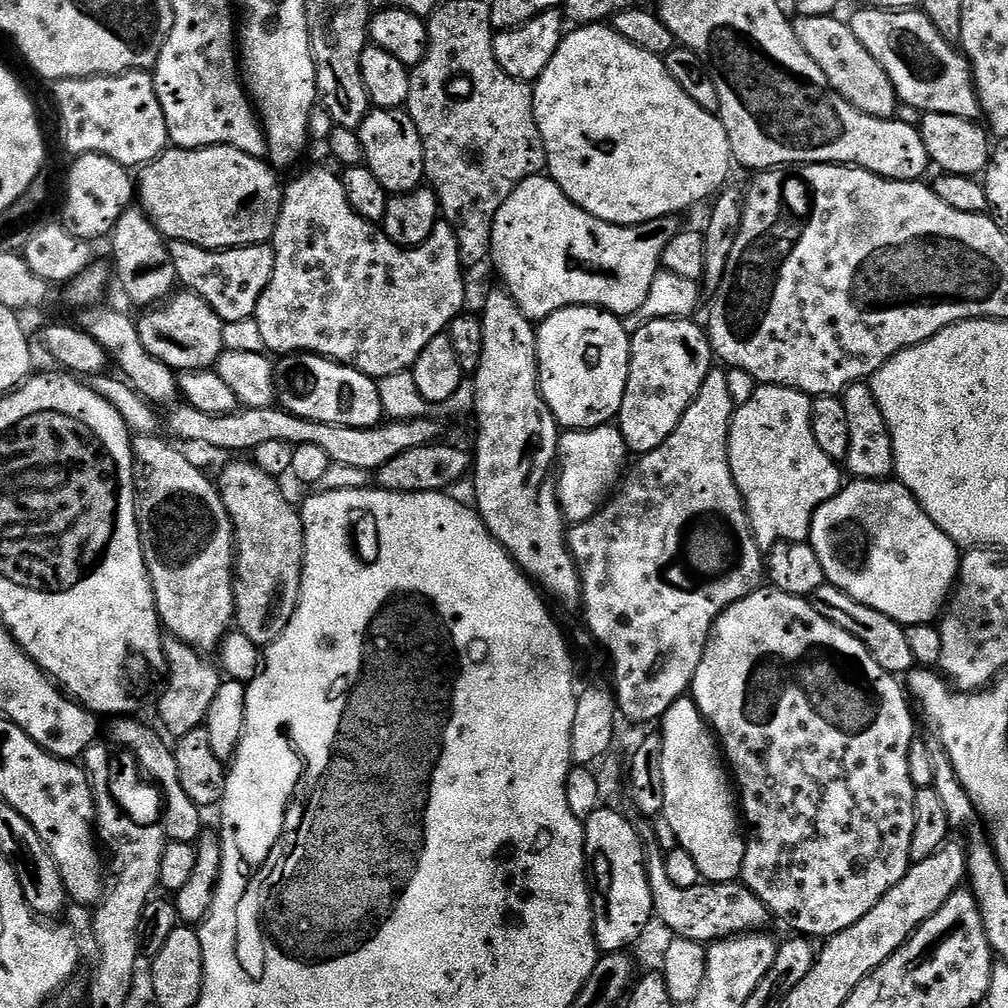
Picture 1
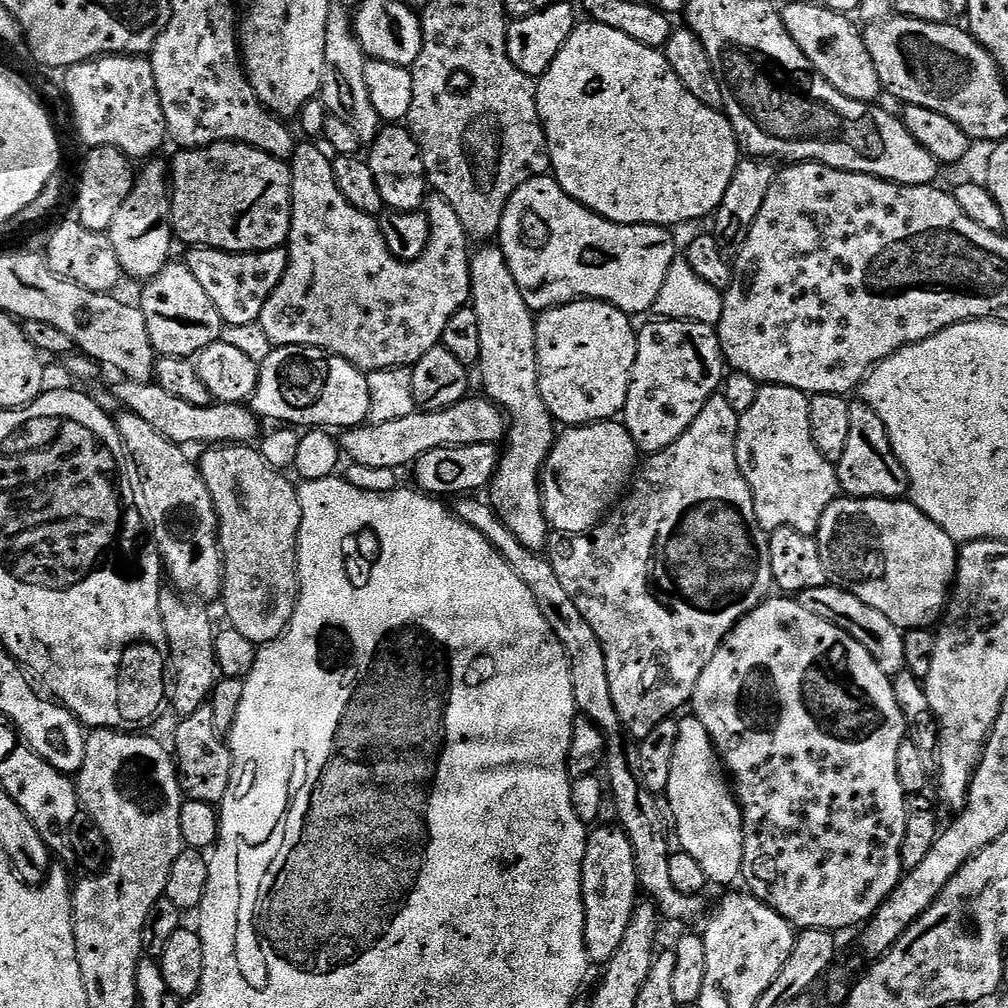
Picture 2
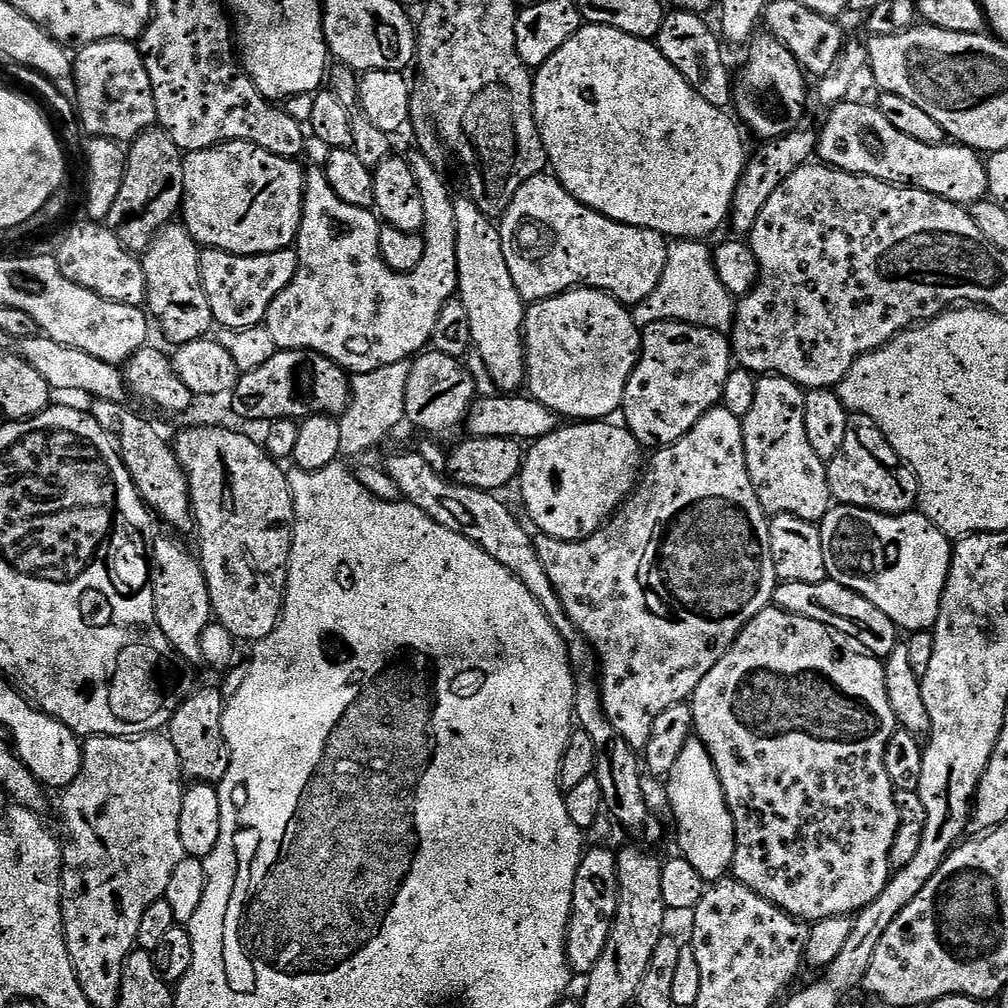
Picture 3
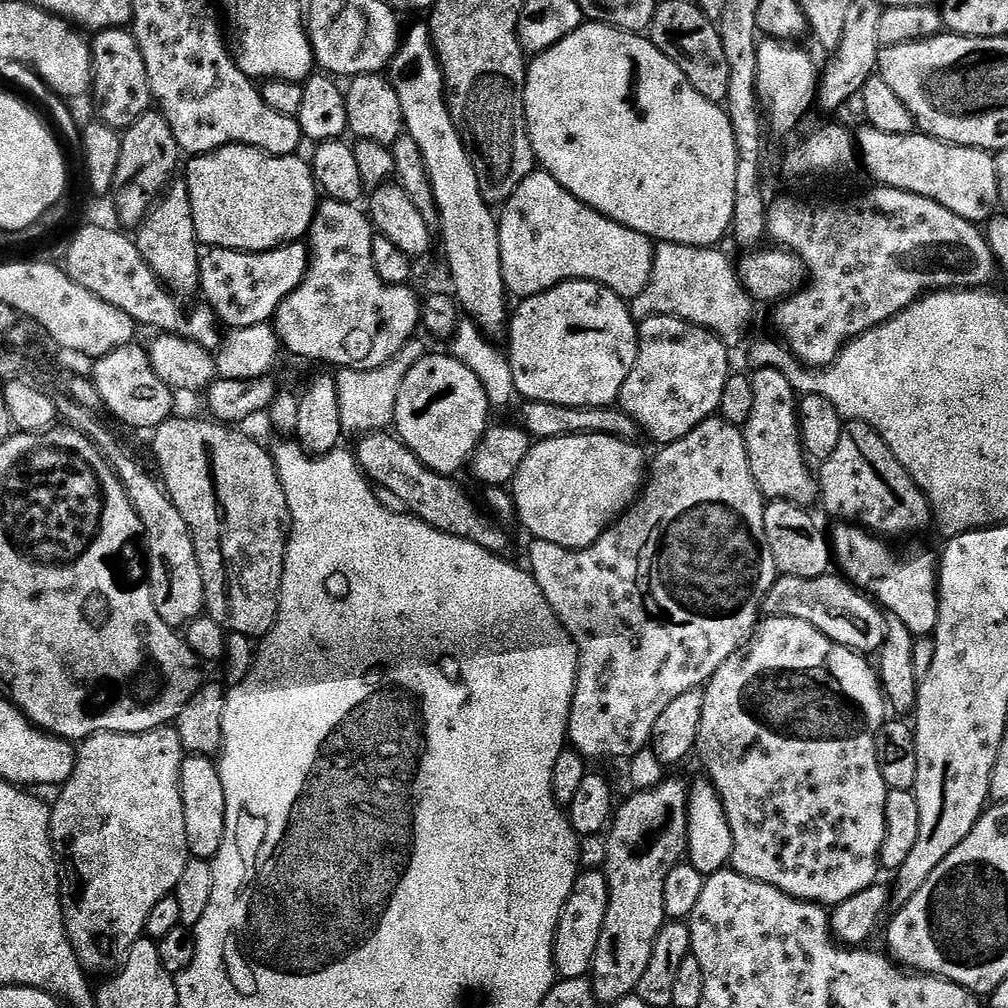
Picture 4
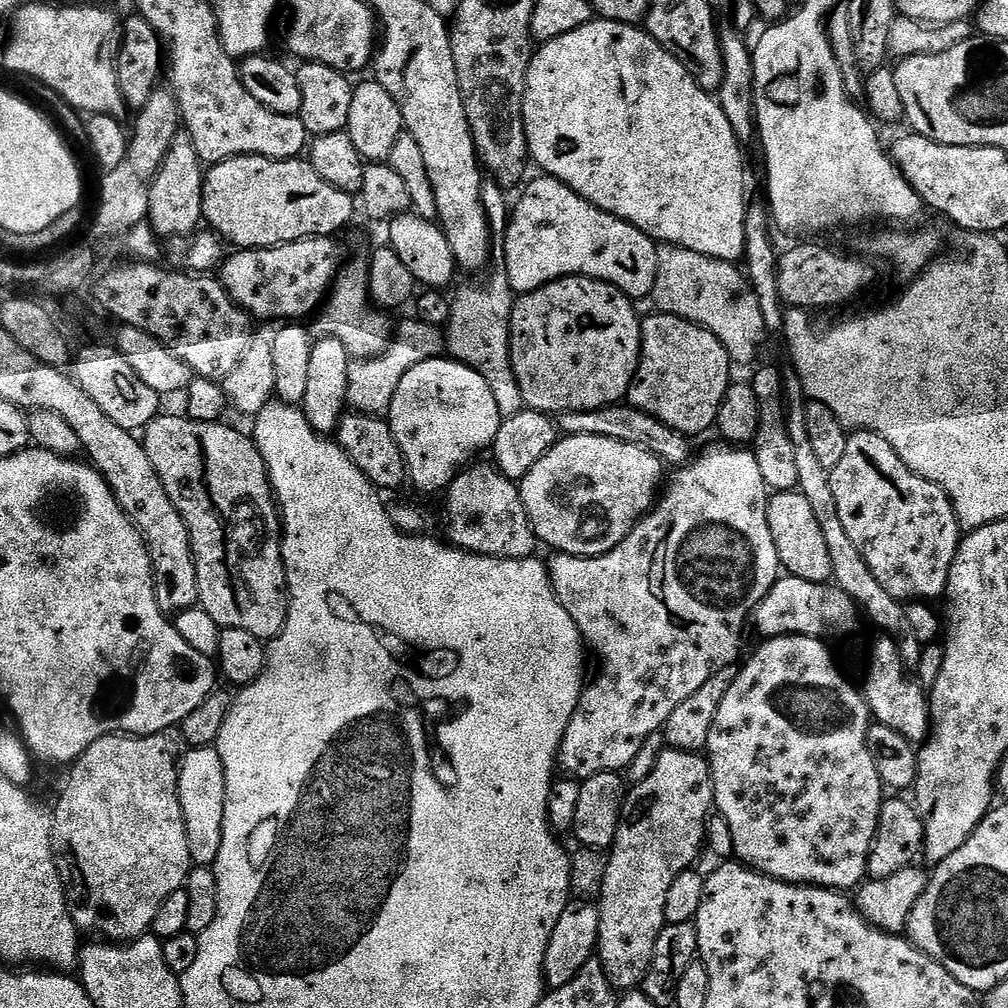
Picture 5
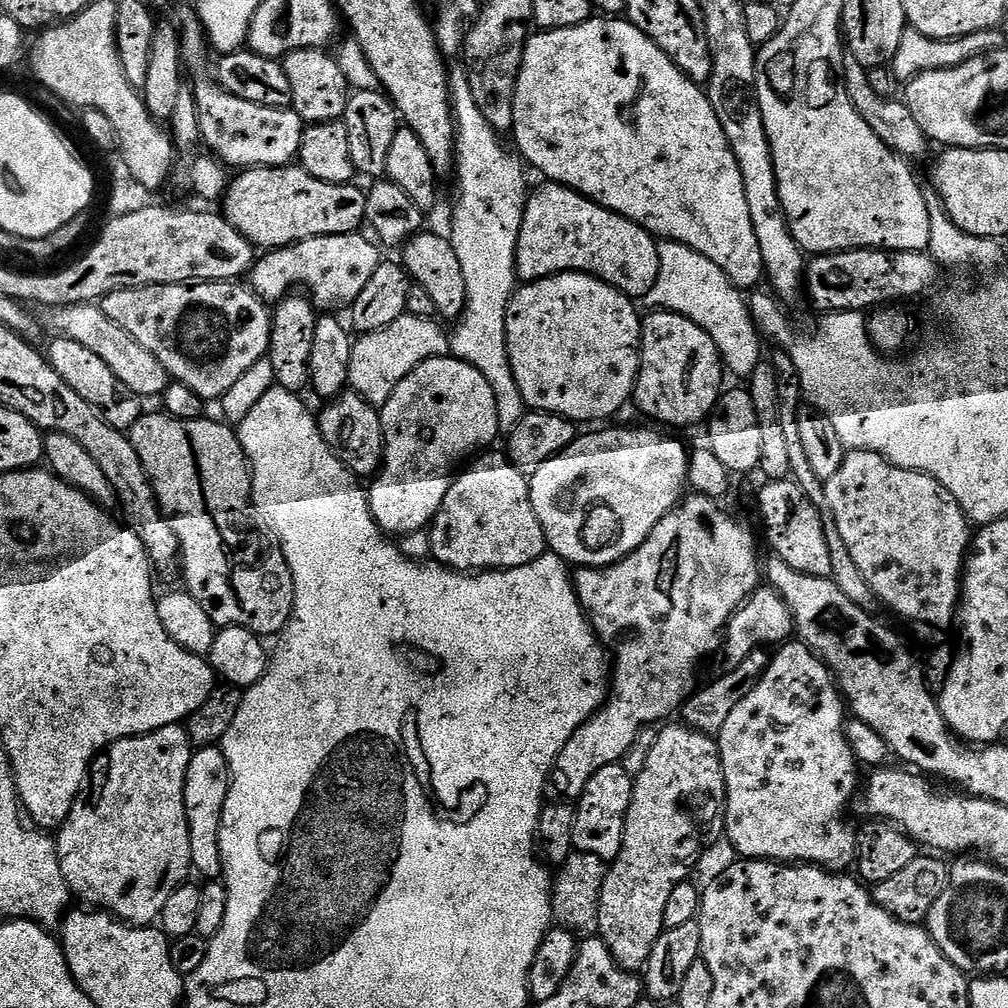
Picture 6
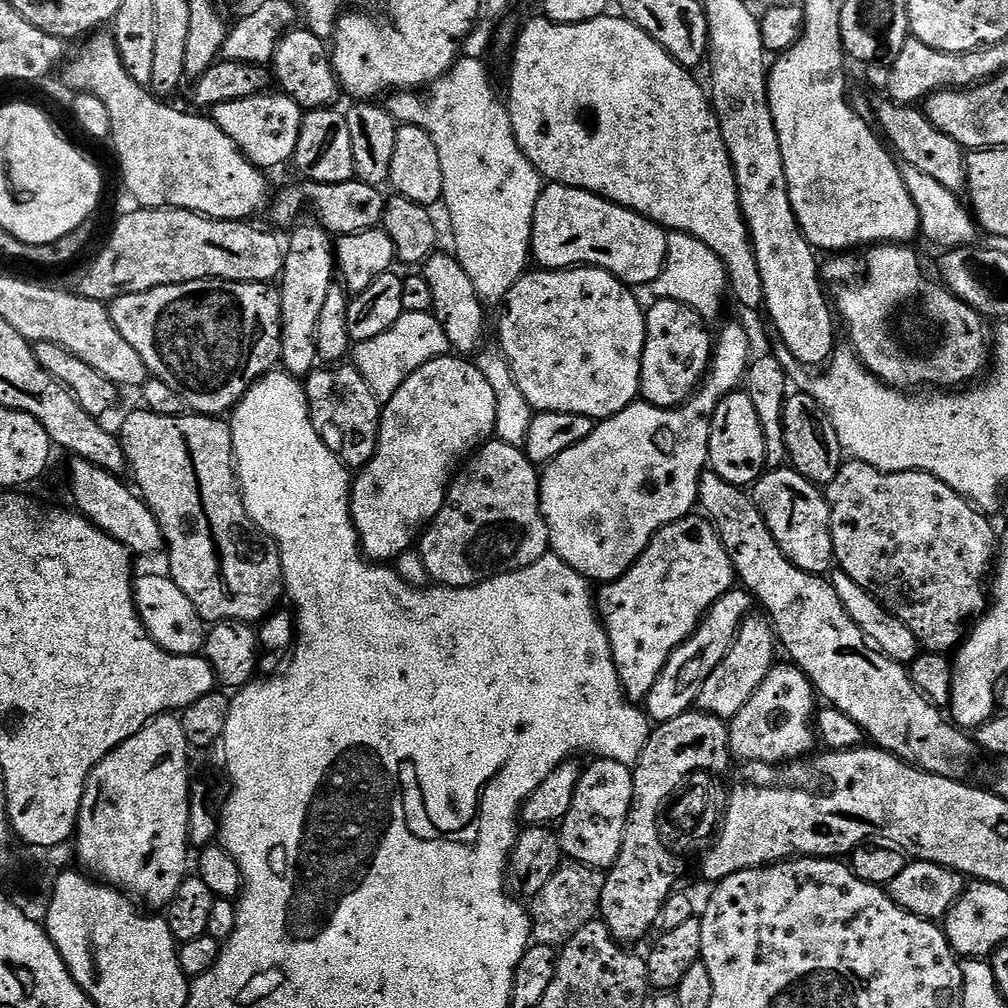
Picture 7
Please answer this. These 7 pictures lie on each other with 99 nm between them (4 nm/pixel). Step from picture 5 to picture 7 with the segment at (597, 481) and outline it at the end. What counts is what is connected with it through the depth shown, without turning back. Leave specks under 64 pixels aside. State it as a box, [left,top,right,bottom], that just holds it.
[540,324,749,582]

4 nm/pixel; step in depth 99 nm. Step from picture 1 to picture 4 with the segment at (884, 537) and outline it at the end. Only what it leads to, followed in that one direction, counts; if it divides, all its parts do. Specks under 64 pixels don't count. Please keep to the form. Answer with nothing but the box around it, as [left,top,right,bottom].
[830,522,938,638]

